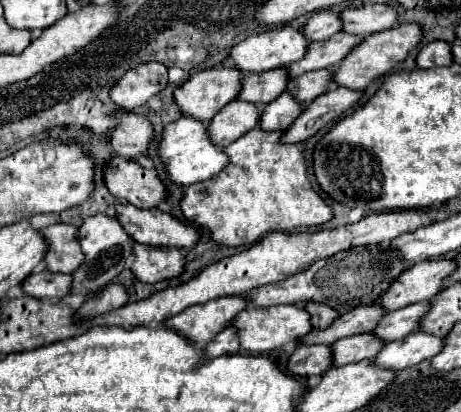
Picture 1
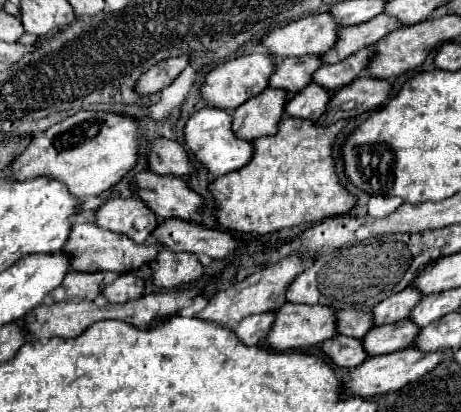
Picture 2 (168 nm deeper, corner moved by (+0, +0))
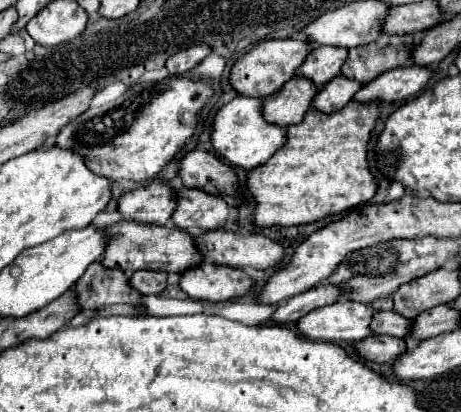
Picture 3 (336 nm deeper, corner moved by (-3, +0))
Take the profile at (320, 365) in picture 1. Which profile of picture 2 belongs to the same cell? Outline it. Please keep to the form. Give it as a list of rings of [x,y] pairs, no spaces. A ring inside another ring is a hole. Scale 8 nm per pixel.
[[[334,336],[322,344],[322,352],[332,360],[332,364],[340,368],[354,368],[362,360],[366,360],[366,352],[362,342],[348,336]]]

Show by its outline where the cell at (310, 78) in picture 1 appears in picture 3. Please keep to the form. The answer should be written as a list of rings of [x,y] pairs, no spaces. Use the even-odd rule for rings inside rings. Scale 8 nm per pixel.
[[[381,34],[367,46],[349,50],[349,58],[341,68],[341,74],[361,84],[371,82],[379,74],[405,66],[411,62],[411,52],[417,40],[413,34]]]

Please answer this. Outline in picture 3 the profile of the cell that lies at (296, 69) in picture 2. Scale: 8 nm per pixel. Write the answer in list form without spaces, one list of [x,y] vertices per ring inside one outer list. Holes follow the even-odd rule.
[[[317,46],[311,50],[313,54],[307,56],[303,66],[297,70],[297,74],[311,78],[317,86],[325,86],[331,78],[339,76],[341,66],[347,60],[347,48],[337,46]]]

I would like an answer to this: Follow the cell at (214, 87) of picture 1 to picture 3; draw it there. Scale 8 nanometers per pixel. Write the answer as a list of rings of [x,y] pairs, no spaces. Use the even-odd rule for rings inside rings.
[[[285,38],[285,40],[265,40],[261,42],[257,48],[253,48],[251,52],[247,52],[245,56],[241,56],[233,70],[231,70],[231,86],[245,96],[255,96],[255,98],[263,98],[269,94],[275,94],[277,90],[281,90],[281,86],[295,76],[295,70],[305,62],[307,54],[311,52],[313,46],[309,46],[309,42],[305,40],[295,40],[295,38]]]

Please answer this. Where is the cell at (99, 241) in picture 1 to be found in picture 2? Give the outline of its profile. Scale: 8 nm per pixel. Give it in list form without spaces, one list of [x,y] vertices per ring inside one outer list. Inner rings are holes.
[[[134,196],[134,198],[112,198],[104,202],[96,212],[96,224],[100,228],[128,236],[134,242],[144,242],[152,230],[158,226],[154,214]]]

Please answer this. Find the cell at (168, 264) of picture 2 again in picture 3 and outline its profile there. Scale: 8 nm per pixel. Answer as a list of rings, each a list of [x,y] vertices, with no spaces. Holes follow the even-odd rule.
[[[203,262],[201,266],[185,272],[179,286],[195,300],[223,302],[249,294],[253,284],[255,282],[239,268]]]

